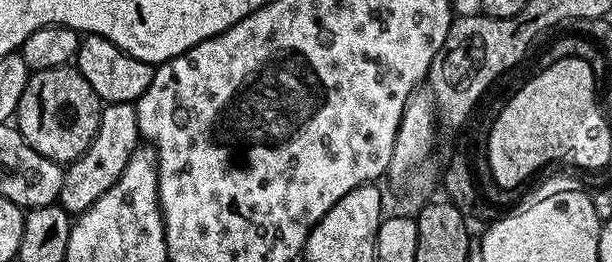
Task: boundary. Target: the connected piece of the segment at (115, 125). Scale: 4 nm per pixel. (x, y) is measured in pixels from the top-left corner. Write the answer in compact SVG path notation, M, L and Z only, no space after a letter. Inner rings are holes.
M114 101L105 104L100 110L98 119L98 131L85 153L71 162L64 169L62 179L62 191L58 204L69 215L84 213L118 183L118 175L126 171L126 163L130 163L132 153L141 144L142 138L138 127L138 115L136 106L130 101Z

